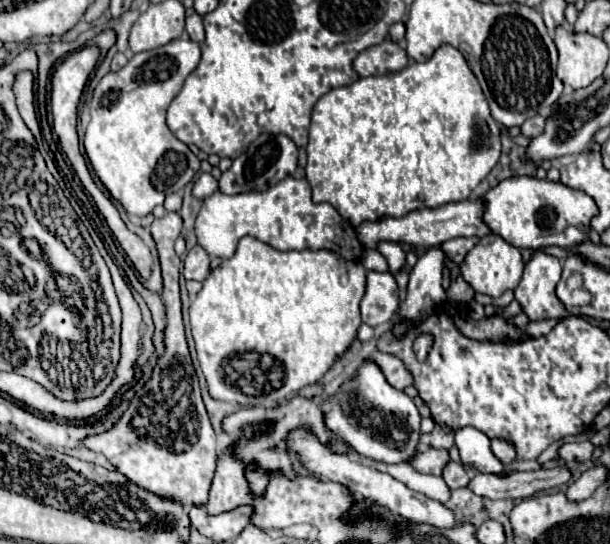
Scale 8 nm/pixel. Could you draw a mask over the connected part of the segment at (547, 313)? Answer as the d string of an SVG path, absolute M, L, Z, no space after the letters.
M535 253L535 257L525 265L521 283L515 289L515 299L521 305L529 321L559 319L567 311L559 305L555 297L555 285L561 277L561 263L545 253Z

